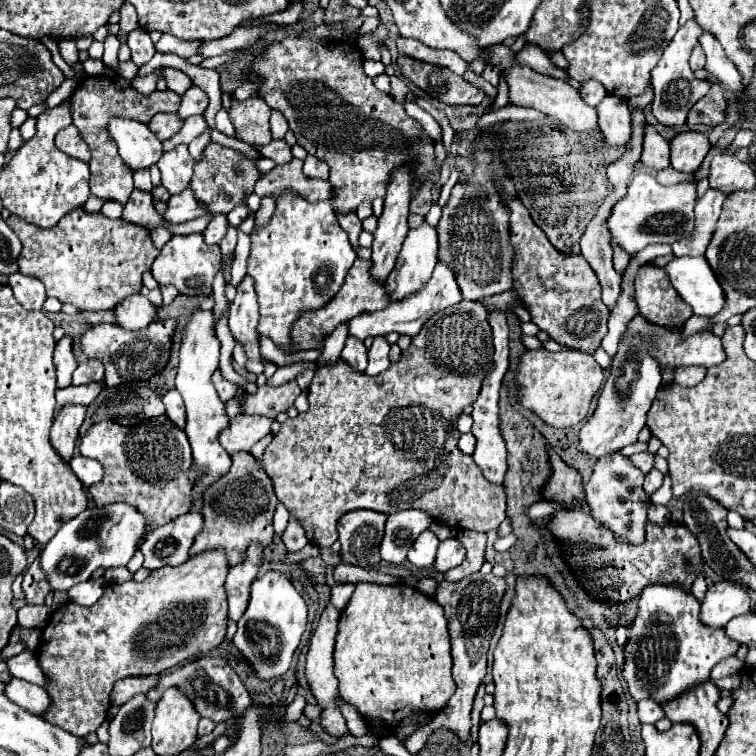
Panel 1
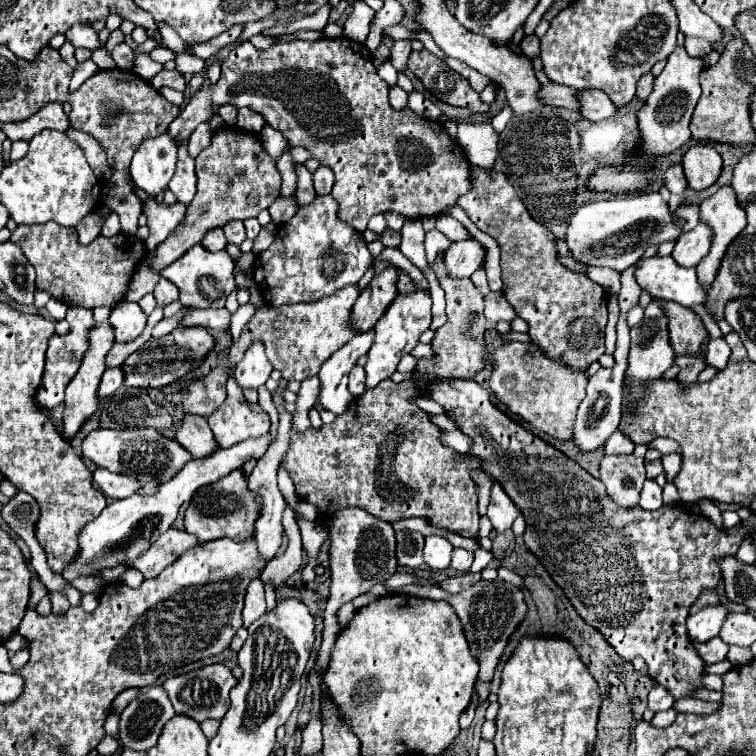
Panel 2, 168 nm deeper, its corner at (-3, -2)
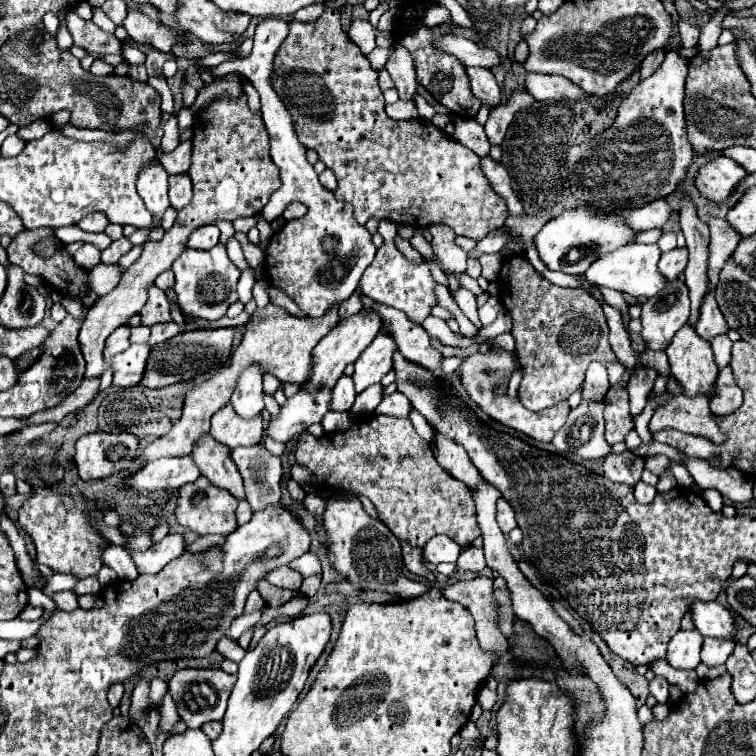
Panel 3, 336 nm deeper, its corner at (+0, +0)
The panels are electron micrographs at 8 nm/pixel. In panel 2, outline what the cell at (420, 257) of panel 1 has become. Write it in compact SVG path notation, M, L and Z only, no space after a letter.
M416 289L412 295L398 295L392 301L392 305L384 313L384 317L374 327L374 343L372 343L372 347L370 347L370 351L366 355L368 359L366 359L366 365L364 365L366 389L372 389L380 381L388 379L396 371L396 365L400 363L402 355L410 353L420 343L420 335L432 323L430 307L432 307L430 295L426 291L420 291L420 289Z

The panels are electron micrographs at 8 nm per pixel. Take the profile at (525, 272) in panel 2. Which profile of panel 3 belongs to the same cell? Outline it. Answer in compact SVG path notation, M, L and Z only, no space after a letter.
M513 255L503 261L503 267L497 277L497 285L499 285L499 299L503 307L509 311L509 315L513 317L511 335L515 337L515 351L519 355L519 361L525 367L525 375L519 387L519 397L527 409L539 411L567 399L583 383L585 369L589 367L591 361L601 361L601 363L617 361L607 341L609 329L605 323L601 303L593 299L585 289L559 287L549 283L541 273L533 269L533 265L527 261L525 255Z

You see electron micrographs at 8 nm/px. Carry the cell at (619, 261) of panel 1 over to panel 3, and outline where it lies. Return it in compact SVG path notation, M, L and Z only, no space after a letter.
M620 363L606 365L610 385L613 387L626 387L631 373Z

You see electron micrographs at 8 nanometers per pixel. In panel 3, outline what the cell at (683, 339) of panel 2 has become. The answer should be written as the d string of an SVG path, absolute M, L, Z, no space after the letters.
M685 323L667 347L673 377L685 387L687 395L711 393L719 367L713 361L711 343L697 335L691 323Z

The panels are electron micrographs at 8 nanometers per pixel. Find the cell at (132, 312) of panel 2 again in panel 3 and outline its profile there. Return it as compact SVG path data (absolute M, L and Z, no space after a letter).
M129 325L117 327L117 329L107 337L107 341L105 341L105 351L103 351L105 359L111 359L113 355L125 351L125 349L131 345L129 335L131 335L131 327L129 327Z

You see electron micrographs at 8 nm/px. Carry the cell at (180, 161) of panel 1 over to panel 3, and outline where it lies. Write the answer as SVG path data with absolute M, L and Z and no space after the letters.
M187 173L169 177L169 199L177 211L191 201L191 195L193 195L193 185Z

